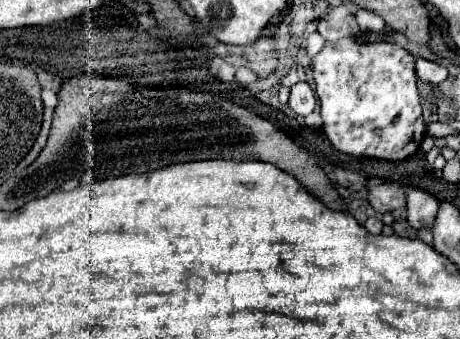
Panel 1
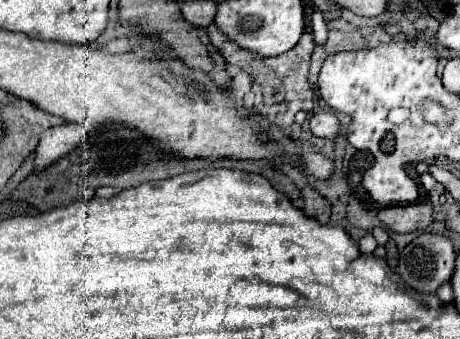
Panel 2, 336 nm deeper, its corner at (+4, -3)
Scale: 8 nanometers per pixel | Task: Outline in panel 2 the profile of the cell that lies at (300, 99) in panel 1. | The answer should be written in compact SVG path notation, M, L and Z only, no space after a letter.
M314 114L310 118L310 130L314 136L334 140L340 134L340 122L334 114Z

